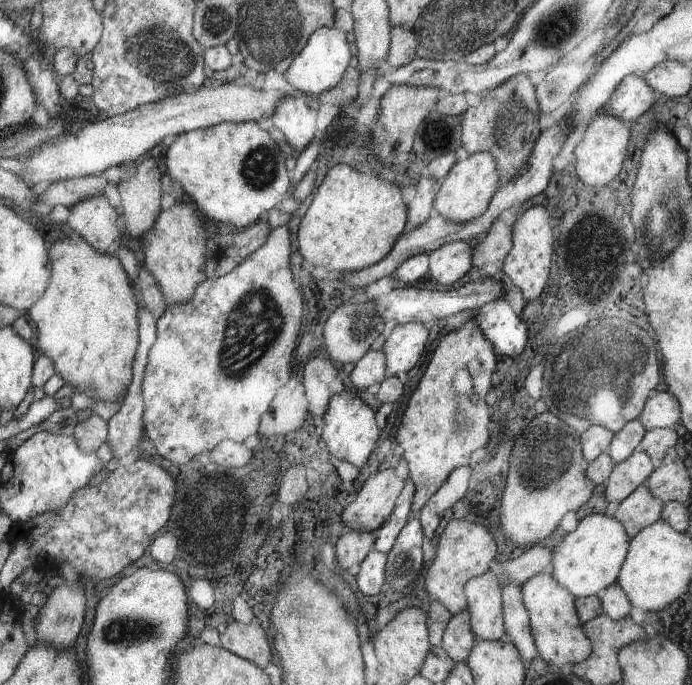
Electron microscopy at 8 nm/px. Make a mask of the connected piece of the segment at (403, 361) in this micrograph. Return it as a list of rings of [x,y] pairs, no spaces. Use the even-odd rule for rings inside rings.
[[[419,322],[397,324],[383,348],[389,364],[387,376],[389,378],[405,376],[409,370],[413,370],[427,348],[427,340],[429,330],[423,324]]]

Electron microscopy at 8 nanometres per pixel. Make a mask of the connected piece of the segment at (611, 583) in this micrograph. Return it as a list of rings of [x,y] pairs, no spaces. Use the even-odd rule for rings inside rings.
[[[601,514],[585,516],[579,520],[577,528],[571,534],[565,534],[561,538],[561,542],[555,544],[549,574],[569,594],[573,594],[573,598],[597,596],[605,618],[611,618],[611,620],[627,618],[631,604],[629,604],[627,596],[623,594],[623,590],[615,582],[617,582],[621,566],[627,558],[629,542],[631,542],[631,538],[627,536],[623,524],[617,522],[615,518],[607,518]]]

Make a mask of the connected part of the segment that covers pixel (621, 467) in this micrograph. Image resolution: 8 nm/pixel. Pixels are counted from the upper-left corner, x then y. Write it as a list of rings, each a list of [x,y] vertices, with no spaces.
[[[645,452],[631,454],[625,462],[615,464],[605,482],[607,502],[621,504],[625,498],[629,498],[629,494],[633,494],[633,490],[637,490],[637,486],[641,486],[653,474],[653,470],[655,468],[651,466],[651,458]]]

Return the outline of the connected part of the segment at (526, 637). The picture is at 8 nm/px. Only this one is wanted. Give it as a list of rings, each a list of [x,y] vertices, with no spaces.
[[[517,584],[505,588],[505,628],[507,640],[515,644],[515,650],[521,654],[525,664],[531,664],[539,654],[529,628],[529,614],[523,606],[521,588]]]

